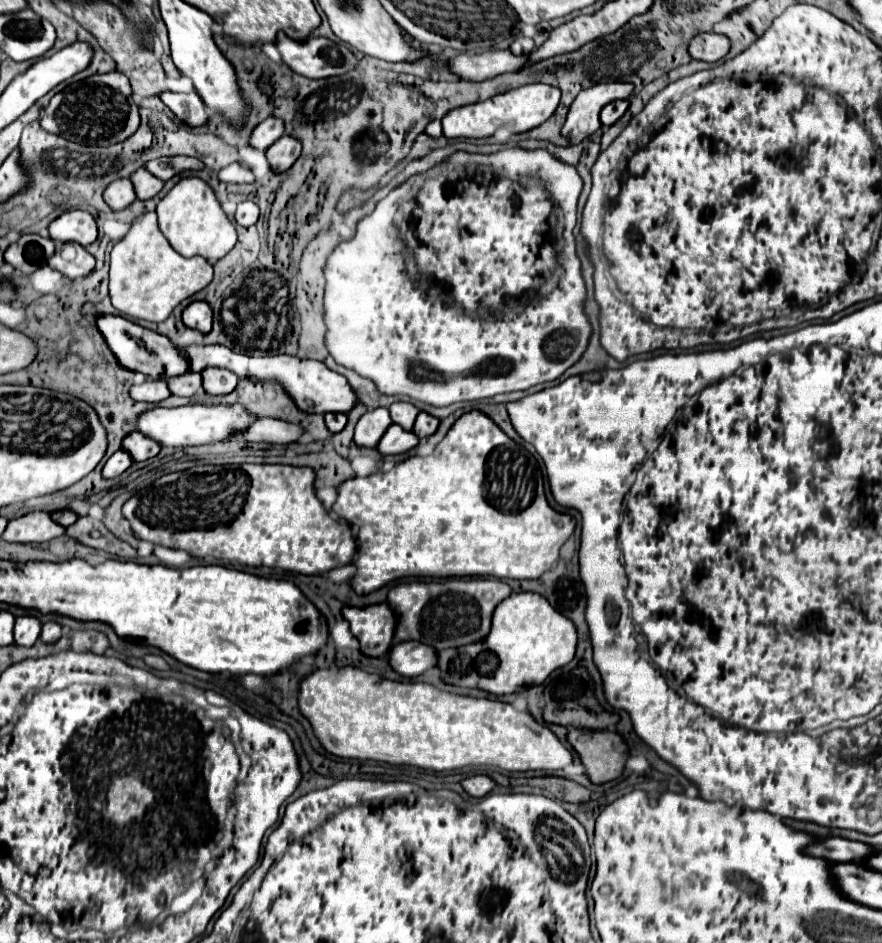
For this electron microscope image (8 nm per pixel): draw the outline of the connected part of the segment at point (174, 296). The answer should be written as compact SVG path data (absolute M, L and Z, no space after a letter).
M144 212L132 222L128 234L114 244L110 262L110 300L116 310L132 320L162 322L188 296L206 288L212 280L212 266L202 256L184 258L170 248L158 228L156 212Z

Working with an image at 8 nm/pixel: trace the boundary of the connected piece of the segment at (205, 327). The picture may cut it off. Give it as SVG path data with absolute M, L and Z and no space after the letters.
M196 300L186 306L182 320L188 328L196 328L202 334L208 334L212 328L212 308L204 300Z

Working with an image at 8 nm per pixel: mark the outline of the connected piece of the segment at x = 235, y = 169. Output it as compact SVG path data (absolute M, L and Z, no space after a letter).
M234 162L234 164L226 166L226 168L222 168L222 170L218 172L218 178L220 178L222 182L230 182L230 184L254 182L254 174L252 174L248 168L244 168L240 162Z

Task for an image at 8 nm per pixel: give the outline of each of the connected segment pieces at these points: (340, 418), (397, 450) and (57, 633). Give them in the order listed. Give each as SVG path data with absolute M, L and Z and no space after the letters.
M328 412L324 414L326 418L326 428L334 434L334 432L340 432L344 426L346 426L346 414L336 414L336 412Z
M392 424L386 434L382 436L380 444L376 446L380 454L402 454L412 450L418 444L418 436L414 432L406 432L404 428L400 428L398 424Z
M50 620L42 626L42 640L44 642L56 642L60 636L62 636L62 626L56 622L56 620Z

